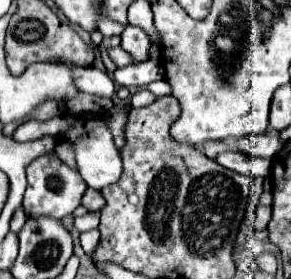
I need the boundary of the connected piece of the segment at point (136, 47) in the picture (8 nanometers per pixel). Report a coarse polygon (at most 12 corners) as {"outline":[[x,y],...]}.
{"outline":[[126,25],[122,47],[136,63],[146,61],[148,33]]}

